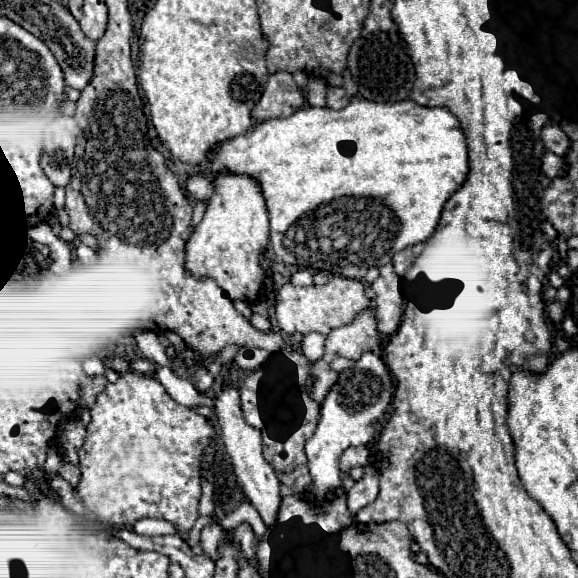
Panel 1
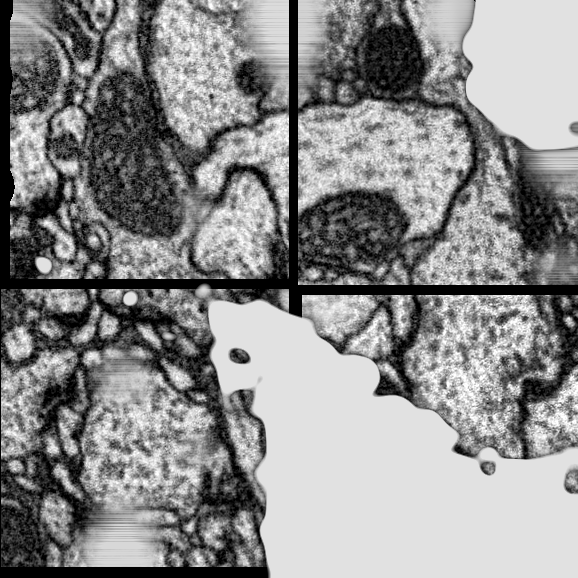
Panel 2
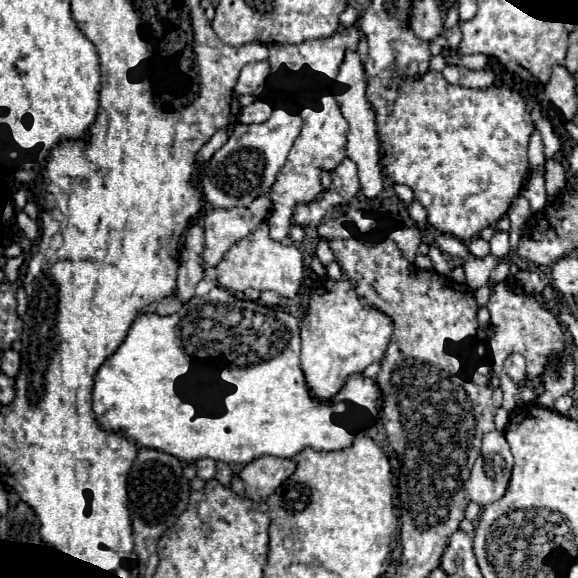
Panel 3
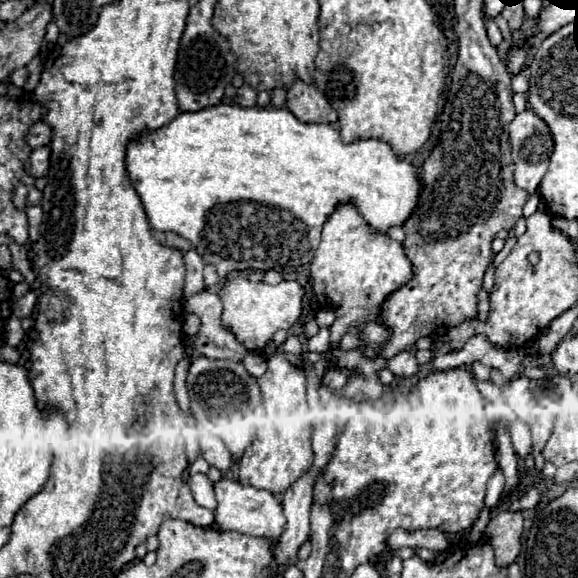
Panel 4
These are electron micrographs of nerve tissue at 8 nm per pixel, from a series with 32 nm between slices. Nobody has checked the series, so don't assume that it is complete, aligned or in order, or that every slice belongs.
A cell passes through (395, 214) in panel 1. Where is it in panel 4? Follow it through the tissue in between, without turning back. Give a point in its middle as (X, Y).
(221, 178)

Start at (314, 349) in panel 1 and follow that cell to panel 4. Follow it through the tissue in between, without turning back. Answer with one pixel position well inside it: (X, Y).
(282, 451)

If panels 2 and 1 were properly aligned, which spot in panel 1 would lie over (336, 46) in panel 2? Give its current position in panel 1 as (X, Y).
(328, 50)

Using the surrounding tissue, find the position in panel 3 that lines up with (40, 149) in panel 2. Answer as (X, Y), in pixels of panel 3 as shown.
(518, 466)

